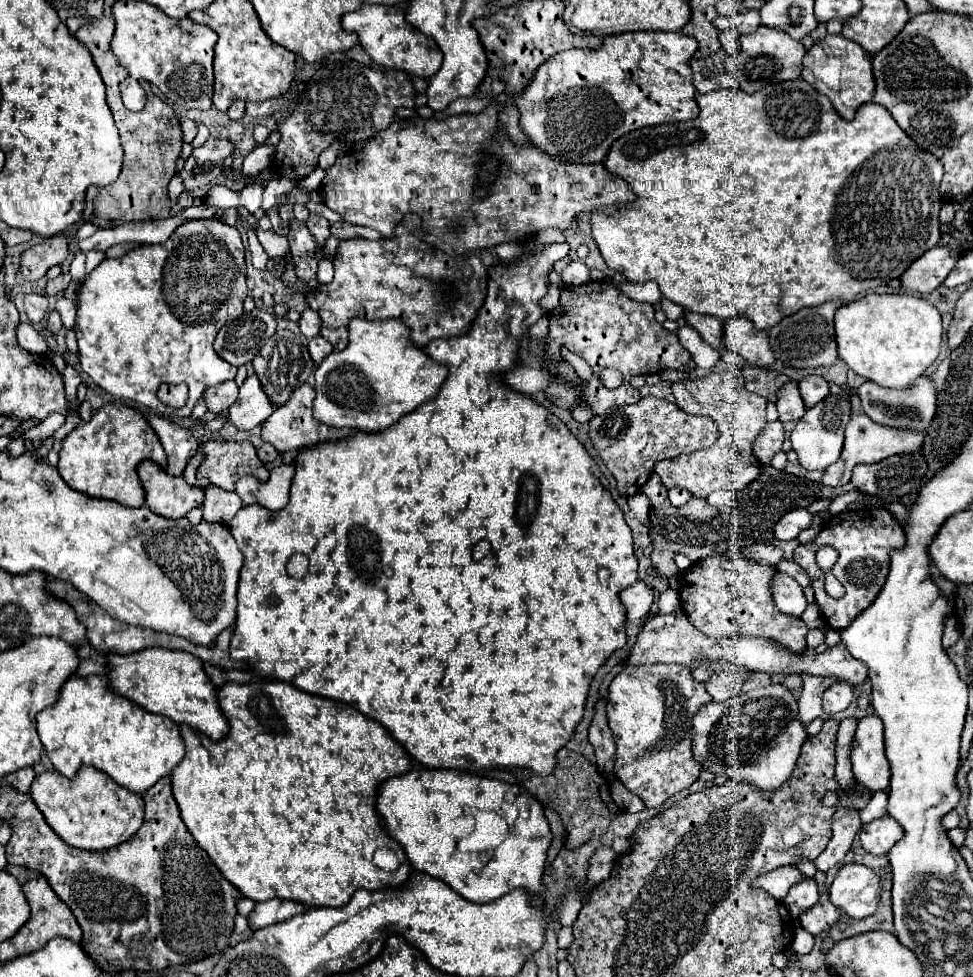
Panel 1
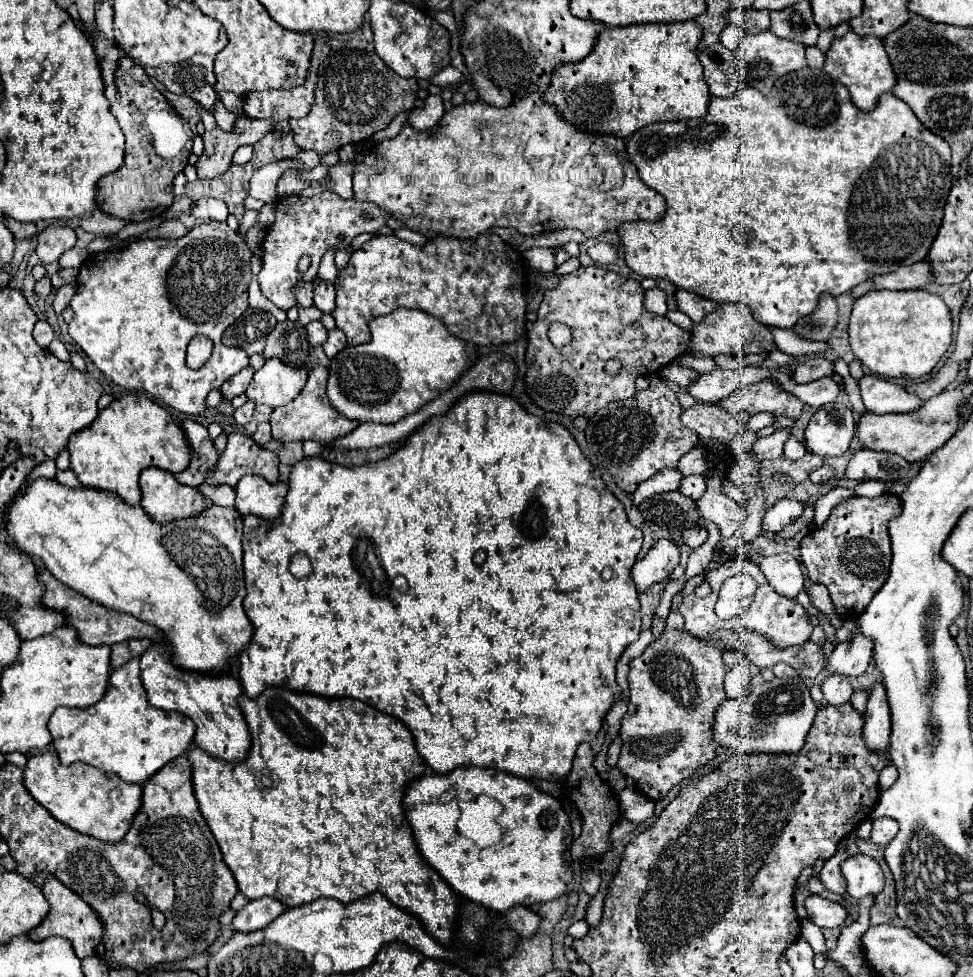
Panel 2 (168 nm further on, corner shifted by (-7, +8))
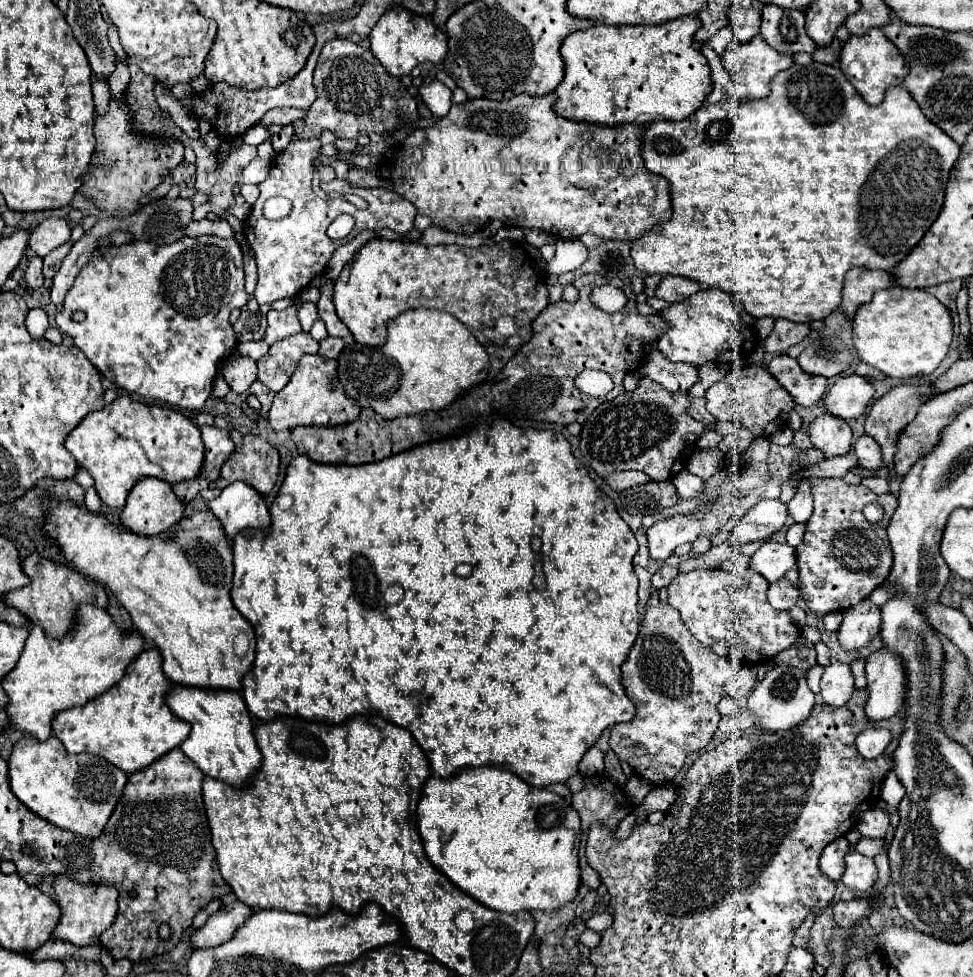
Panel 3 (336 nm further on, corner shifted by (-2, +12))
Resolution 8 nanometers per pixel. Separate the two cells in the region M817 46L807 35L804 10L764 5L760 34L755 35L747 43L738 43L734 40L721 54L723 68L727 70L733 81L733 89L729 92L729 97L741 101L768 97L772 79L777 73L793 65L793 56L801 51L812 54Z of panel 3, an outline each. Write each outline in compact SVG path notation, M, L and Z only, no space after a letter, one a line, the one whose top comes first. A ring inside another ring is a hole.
M764 5L762 7L760 35L776 52L792 54L793 56L801 51L812 54L818 46L807 35L806 16L804 10L801 9L783 9L777 5Z
M755 35L747 43L738 43L736 40L729 43L727 48L721 54L723 68L727 70L731 81L733 81L733 89L729 92L729 97L734 100L758 100L770 95L770 83L772 79L780 71L788 69L793 65L793 55L776 52L763 40L763 37Z

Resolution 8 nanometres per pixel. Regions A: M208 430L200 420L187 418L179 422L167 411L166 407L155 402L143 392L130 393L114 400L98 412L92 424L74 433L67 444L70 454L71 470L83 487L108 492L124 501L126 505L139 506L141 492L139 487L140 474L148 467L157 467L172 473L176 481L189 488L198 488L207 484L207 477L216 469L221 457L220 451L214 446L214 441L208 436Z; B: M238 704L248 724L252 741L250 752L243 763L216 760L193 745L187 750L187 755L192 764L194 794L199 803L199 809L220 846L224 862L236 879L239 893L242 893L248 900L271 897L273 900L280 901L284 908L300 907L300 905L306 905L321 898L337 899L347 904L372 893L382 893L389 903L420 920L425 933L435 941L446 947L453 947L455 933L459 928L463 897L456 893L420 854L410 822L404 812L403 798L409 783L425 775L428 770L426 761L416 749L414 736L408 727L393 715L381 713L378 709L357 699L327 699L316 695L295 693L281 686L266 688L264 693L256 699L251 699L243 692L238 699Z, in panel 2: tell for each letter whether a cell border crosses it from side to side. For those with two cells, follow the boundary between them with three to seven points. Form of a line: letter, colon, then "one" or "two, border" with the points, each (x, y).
A: two, border (181, 422), (181, 428), (185, 432), (192, 449), (192, 456), (187, 466), (175, 476)
B: one

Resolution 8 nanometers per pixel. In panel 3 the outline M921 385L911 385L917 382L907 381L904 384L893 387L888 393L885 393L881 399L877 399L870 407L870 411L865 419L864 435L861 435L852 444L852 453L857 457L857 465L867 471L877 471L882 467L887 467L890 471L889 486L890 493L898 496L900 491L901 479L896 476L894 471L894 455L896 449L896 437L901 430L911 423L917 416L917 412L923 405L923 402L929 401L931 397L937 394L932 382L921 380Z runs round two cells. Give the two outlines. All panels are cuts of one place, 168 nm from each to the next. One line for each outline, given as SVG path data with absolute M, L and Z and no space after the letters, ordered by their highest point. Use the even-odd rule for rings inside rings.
M907 381L904 384L893 387L888 393L885 393L881 399L877 399L873 403L864 423L865 434L873 437L873 439L879 443L884 464L888 468L888 471L890 471L890 477L888 479L890 493L893 493L895 496L898 496L901 484L901 479L896 476L894 471L894 455L895 452L897 452L896 437L899 436L901 430L903 430L908 423L911 423L911 421L915 419L923 402L929 401L931 397L937 394L932 382L921 381L921 385L911 385L917 382Z
M861 435L852 444L852 453L857 457L857 465L867 471L877 471L885 467L879 443L869 435Z

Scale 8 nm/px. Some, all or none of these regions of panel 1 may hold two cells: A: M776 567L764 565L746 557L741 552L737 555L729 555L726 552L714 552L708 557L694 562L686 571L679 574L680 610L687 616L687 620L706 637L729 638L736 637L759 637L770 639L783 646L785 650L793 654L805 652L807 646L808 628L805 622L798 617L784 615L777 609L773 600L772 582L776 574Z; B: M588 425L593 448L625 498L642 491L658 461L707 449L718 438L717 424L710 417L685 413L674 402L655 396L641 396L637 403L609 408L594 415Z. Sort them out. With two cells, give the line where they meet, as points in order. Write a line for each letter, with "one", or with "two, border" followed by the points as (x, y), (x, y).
A: one
B: one

